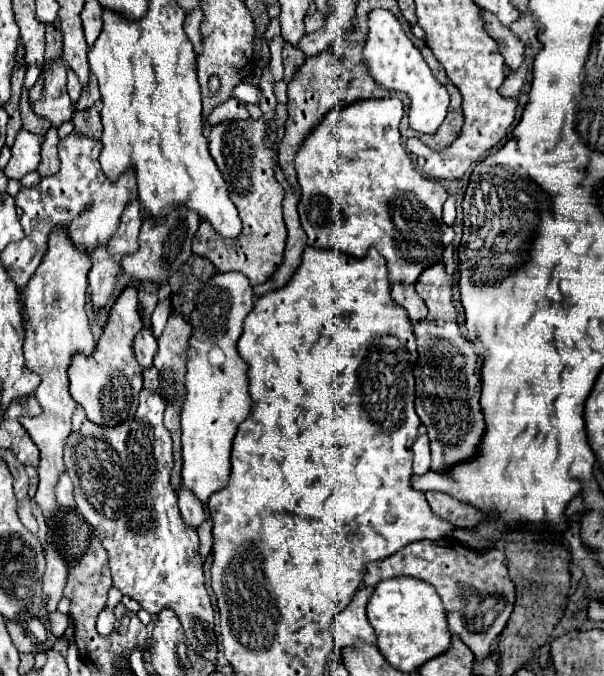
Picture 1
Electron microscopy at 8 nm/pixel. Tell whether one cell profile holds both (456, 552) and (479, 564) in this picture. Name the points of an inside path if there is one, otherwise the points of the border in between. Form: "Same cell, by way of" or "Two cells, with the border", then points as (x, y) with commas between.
Same cell, by way of (474, 561)

